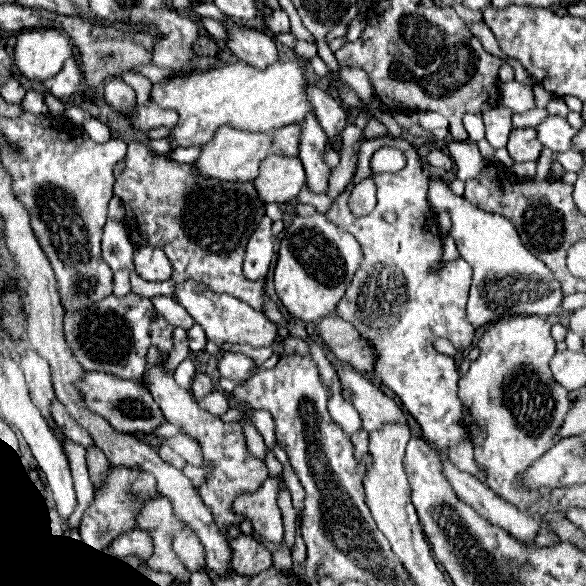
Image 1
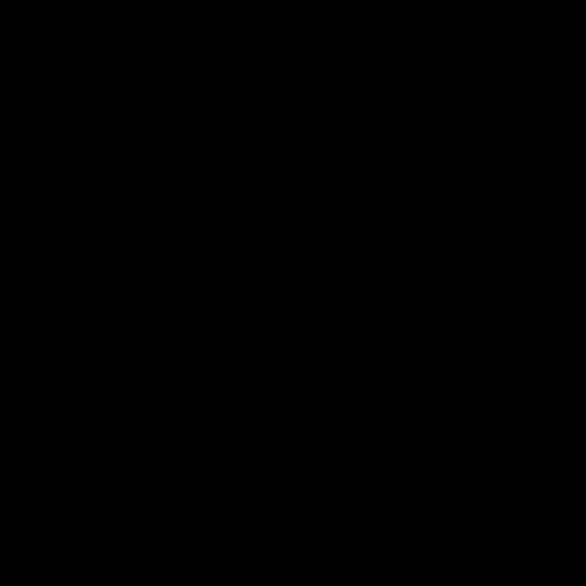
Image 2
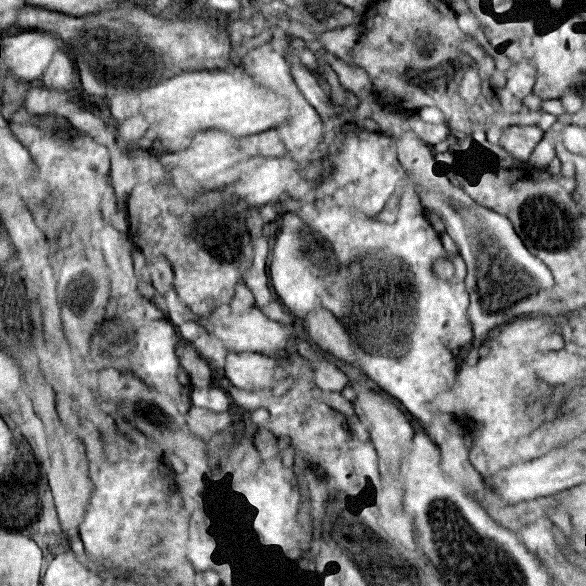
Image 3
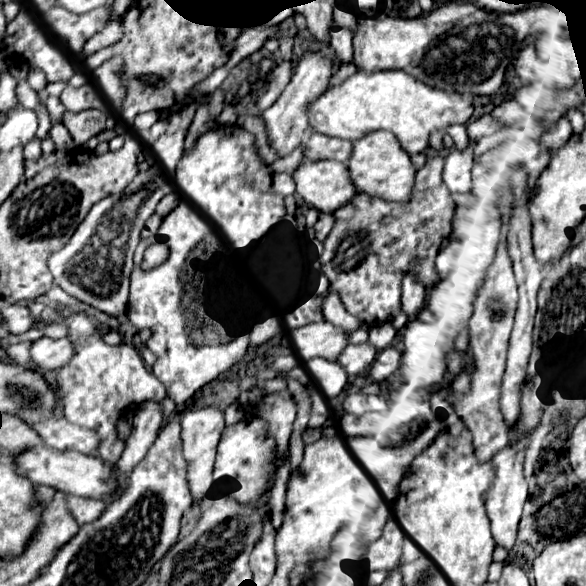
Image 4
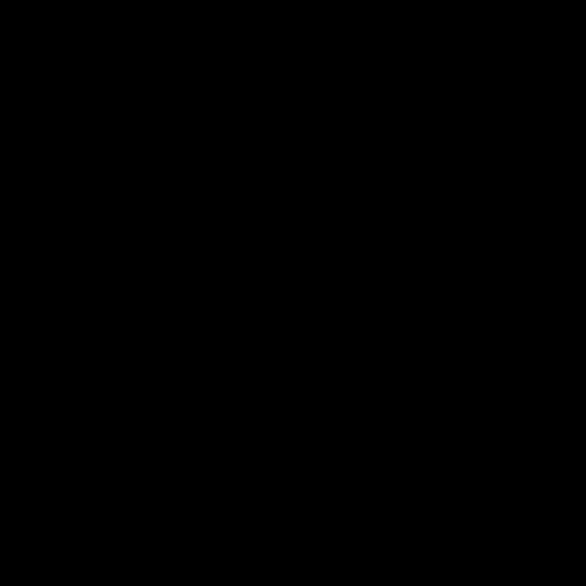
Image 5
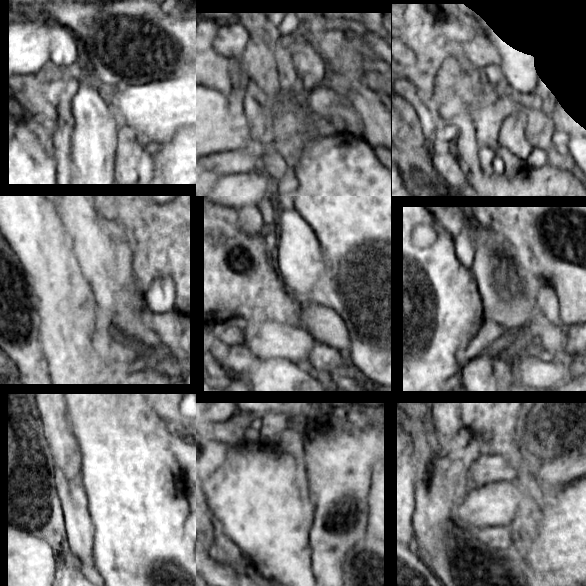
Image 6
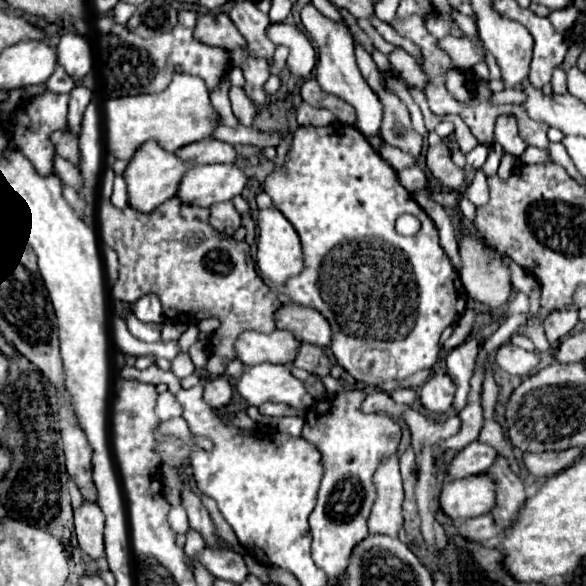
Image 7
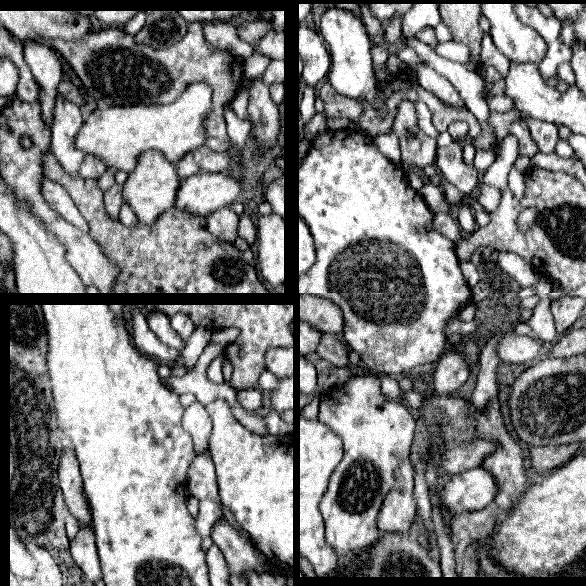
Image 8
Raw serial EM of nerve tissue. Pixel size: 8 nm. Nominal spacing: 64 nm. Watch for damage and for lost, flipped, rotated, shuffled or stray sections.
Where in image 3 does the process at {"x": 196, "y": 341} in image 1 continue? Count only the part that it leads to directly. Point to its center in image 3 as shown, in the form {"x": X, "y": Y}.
{"x": 211, "y": 348}

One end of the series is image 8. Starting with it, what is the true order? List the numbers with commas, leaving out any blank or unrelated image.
8, 7, 6, 4, 3, 1

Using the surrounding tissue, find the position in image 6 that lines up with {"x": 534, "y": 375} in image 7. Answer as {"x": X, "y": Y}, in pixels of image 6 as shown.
{"x": 550, "y": 386}

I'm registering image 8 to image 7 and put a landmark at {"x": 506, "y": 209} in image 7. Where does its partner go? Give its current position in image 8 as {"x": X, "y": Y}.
{"x": 517, "y": 213}

